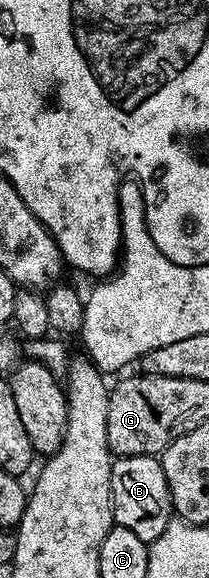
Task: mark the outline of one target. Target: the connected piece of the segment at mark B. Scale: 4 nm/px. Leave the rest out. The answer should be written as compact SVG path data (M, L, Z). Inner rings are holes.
M153 454L114 458L112 500L115 523L128 528L128 532L140 536L140 540L148 544L155 542L160 532L164 532L164 528L168 528L168 524L172 521L168 480L164 480L162 463Z

